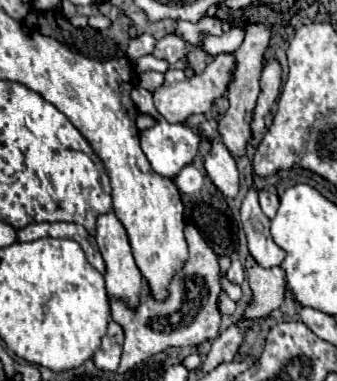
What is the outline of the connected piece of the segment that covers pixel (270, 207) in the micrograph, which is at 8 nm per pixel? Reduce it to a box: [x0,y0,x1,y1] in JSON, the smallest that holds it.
[260,191,278,219]

